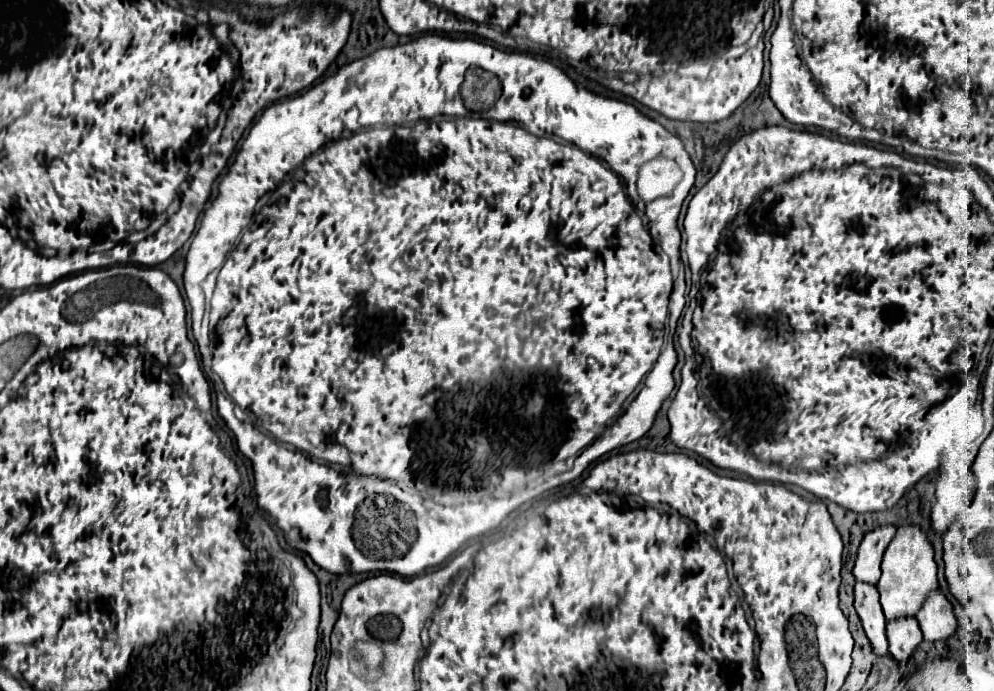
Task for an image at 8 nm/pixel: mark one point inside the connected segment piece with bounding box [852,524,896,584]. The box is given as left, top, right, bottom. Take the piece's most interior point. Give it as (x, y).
(867, 568)

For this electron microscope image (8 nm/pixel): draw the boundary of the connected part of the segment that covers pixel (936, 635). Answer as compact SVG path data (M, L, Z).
M940 588L930 592L930 600L926 600L926 604L922 604L916 618L924 632L924 640L930 640L930 642L944 640L944 638L952 636L958 628L954 608L952 608L950 600L940 592Z

